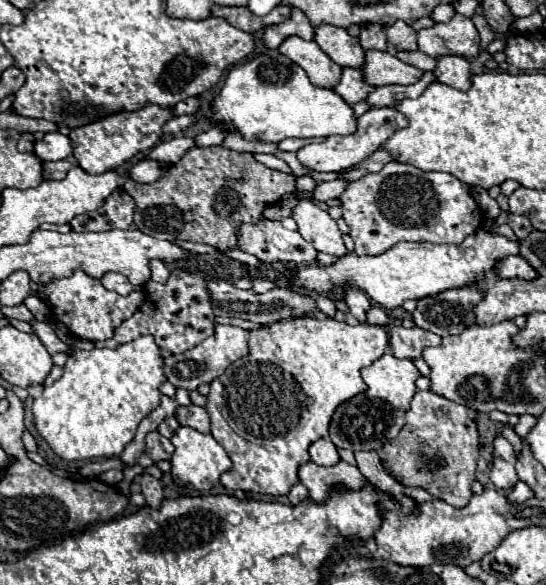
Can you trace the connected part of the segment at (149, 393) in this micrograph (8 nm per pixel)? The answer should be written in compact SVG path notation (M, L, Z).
M34 319L30 322L34 326L34 332L42 340L42 344L50 355L58 352L68 352L70 358L64 366L64 374L60 380L56 380L52 386L44 386L42 394L34 398L32 402L32 414L34 414L34 426L38 434L48 442L54 454L58 454L64 460L86 460L86 458L118 458L124 450L124 446L134 438L136 426L144 416L148 416L158 404L160 404L160 392L158 386L166 382L164 370L162 370L162 356L160 348L156 346L152 336L140 336L132 342L120 344L118 348L94 348L90 352L86 350L72 350L72 346L56 338L54 329L46 321Z

